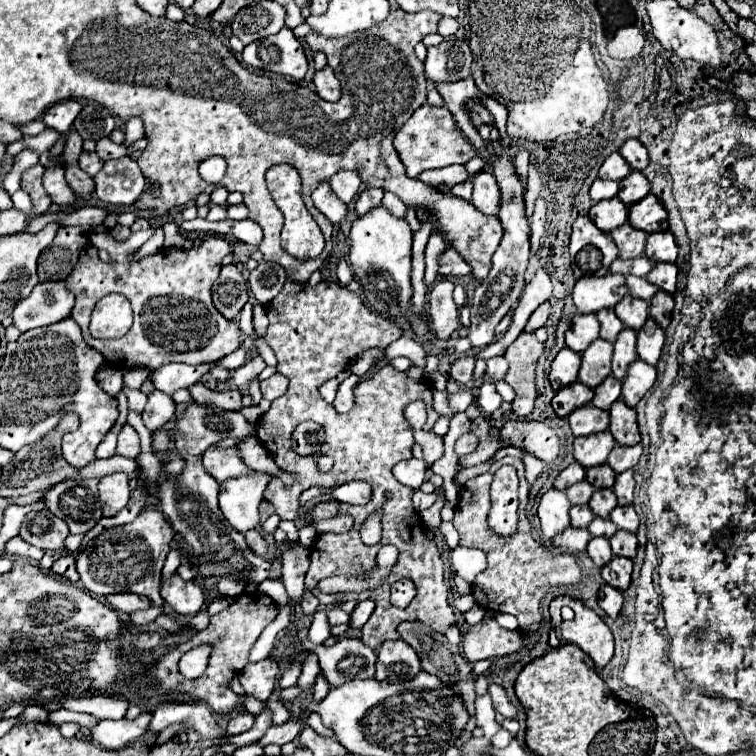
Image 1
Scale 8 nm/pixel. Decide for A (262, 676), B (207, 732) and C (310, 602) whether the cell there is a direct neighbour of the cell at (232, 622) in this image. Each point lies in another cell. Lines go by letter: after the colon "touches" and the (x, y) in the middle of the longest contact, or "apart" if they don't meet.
A: touches (243, 669)
B: touches (206, 705)
C: apart

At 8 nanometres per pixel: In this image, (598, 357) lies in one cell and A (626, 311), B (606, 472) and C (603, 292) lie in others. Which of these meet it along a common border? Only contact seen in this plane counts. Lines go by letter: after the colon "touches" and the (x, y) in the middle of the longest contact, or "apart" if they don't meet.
A: apart
B: apart
C: apart

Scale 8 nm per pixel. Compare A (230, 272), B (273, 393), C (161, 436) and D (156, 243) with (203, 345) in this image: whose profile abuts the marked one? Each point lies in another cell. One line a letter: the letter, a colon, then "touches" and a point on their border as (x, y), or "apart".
A: touches (212, 299)
B: apart
C: apart
D: touches (145, 256)

